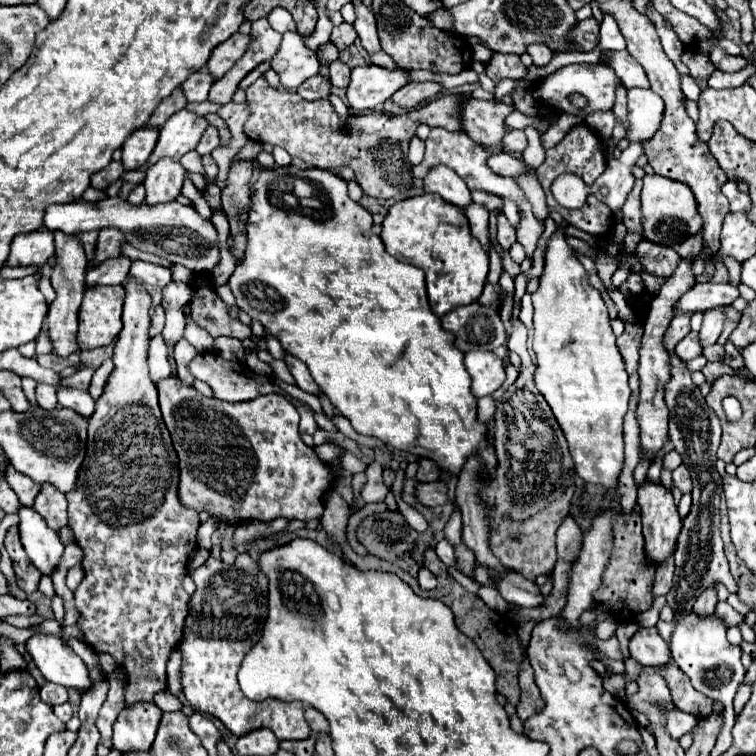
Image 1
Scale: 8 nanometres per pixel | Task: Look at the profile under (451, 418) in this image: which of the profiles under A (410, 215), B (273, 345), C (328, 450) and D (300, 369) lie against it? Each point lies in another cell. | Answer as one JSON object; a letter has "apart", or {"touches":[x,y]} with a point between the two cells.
{"A":{"touches":[415,267]},"B":{"touches":[277,339]},"C":"apart","D":{"touches":[308,370]}}

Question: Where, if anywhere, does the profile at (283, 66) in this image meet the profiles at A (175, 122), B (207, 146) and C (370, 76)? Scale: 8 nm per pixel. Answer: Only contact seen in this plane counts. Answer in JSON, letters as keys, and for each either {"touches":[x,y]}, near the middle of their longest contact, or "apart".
{"A":"apart","B":"apart","C":"apart"}

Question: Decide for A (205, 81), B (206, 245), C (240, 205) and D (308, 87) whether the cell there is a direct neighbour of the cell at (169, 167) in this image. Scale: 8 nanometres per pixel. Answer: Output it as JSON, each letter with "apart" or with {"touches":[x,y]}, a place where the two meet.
{"A":"apart","B":{"touches":[159,203]},"C":"apart","D":"apart"}

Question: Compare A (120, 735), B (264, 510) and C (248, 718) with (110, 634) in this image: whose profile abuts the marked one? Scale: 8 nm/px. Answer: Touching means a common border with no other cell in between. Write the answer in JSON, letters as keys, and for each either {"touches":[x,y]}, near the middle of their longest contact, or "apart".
{"A":{"touches":[138,703]},"B":{"touches":[174,450]},"C":{"touches":[184,621]}}

